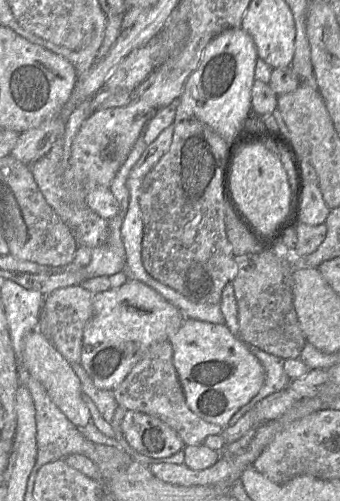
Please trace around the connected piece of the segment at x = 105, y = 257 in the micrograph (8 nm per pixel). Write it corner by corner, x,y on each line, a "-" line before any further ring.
121,215
107,219
108,236
101,245
93,248
91,260
86,266
85,279
111,276
126,269
126,251
121,237

